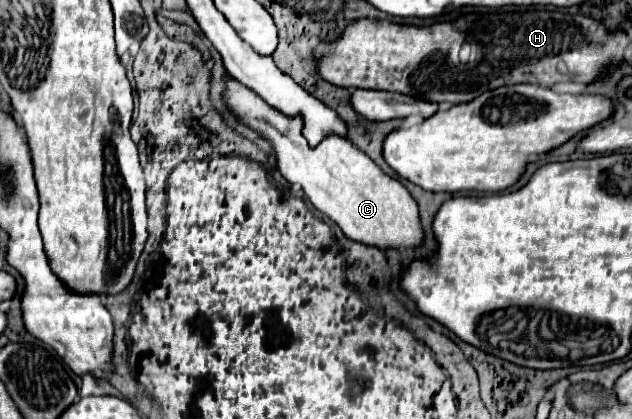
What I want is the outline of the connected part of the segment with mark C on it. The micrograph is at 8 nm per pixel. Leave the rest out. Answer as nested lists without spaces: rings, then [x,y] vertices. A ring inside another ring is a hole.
[[[235,78],[227,80],[227,102],[241,122],[255,128],[273,144],[279,172],[291,184],[299,184],[311,204],[319,212],[327,214],[349,240],[379,250],[411,250],[423,244],[425,234],[419,220],[419,206],[413,196],[399,180],[387,176],[349,140],[331,136],[317,148],[311,148],[301,134],[303,122],[299,118],[287,118],[281,112],[275,112]]]

